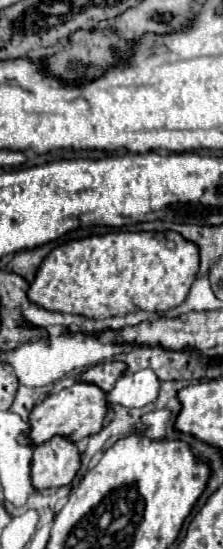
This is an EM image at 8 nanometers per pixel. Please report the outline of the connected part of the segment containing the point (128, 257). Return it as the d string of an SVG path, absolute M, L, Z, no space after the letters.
M107 232L69 240L43 260L29 288L29 300L51 312L81 314L95 320L131 312L165 312L179 306L197 278L199 248L181 234L167 232Z

